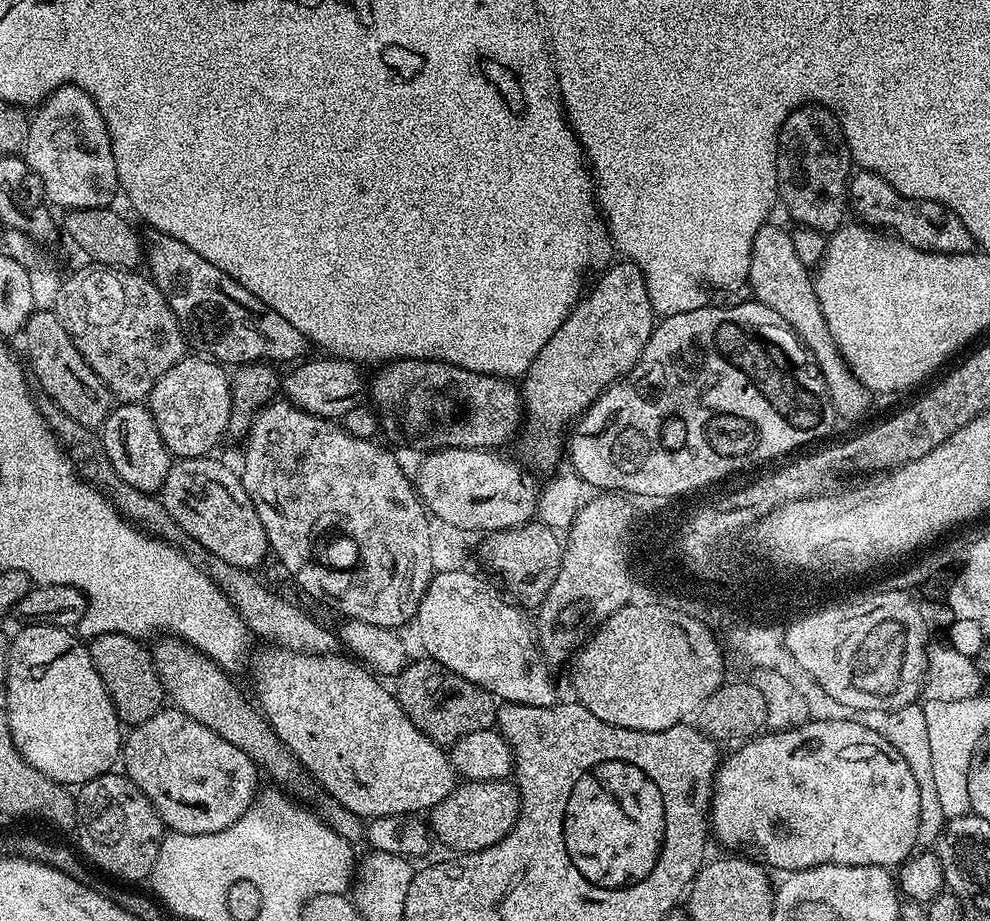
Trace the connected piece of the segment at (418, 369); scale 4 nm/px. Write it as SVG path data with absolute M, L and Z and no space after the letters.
M394 360L383 365L384 368L376 377L370 380L370 407L380 420L380 427L383 435L388 435L396 444L401 444L404 448L413 448L419 454L436 452L440 448L482 448L485 450L496 450L504 444L512 435L517 435L518 429L522 424L522 392L516 388L511 379L502 376L490 376L488 374L478 374L477 372L467 372L453 364L438 362L437 360Z

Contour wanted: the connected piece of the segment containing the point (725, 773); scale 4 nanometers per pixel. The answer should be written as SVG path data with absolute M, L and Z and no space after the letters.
M809 719L807 724L791 728L785 732L765 731L747 742L741 743L733 756L725 755L712 785L712 807L710 809L710 832L718 843L729 853L743 854L763 864L769 869L781 868L787 874L806 870L823 864L841 864L842 866L882 866L891 869L899 866L913 855L917 847L919 824L919 786L911 773L905 758L885 738L883 732L868 730L854 721L816 721Z

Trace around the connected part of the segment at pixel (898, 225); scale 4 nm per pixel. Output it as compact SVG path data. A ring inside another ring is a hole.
M857 171L849 179L847 207L856 211L855 219L861 225L873 230L883 230L900 240L903 244L914 246L918 250L927 252L971 252L974 248L974 241L970 230L962 226L962 218L954 214L942 202L930 202L929 200L915 200L906 198L890 186L878 174Z

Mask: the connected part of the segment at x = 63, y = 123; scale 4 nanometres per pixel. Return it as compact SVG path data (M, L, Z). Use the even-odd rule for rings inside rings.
M64 84L39 105L37 112L40 113L31 117L30 138L26 138L22 155L32 167L32 175L38 181L47 203L52 206L57 204L60 210L109 207L113 203L112 199L118 196L116 163L108 127L90 94L86 94L86 90L77 84Z

